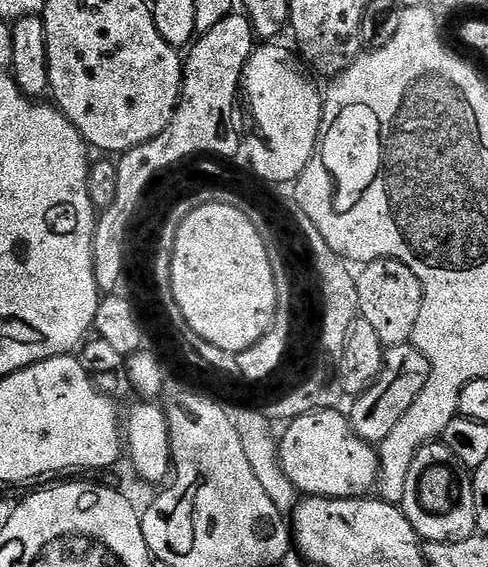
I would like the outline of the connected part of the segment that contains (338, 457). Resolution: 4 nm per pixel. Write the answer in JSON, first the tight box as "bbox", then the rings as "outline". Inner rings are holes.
{"bbox":[278,409,380,499],"outline":[[[321,409],[311,411],[291,420],[288,427],[278,439],[278,462],[285,477],[296,486],[301,496],[317,495],[323,499],[359,499],[367,496],[368,491],[377,486],[380,481],[380,457],[377,448],[366,442],[358,433],[354,433],[351,418],[340,411]]]}

